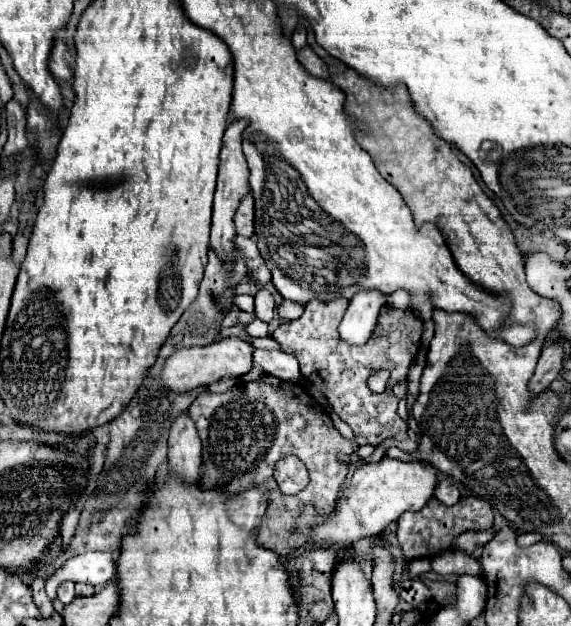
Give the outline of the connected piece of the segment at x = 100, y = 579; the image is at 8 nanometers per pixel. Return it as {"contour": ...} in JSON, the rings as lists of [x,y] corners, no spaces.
{"contour":[[[82,553],[66,561],[62,569],[58,569],[48,581],[46,581],[46,595],[50,601],[56,599],[56,587],[62,581],[74,581],[74,583],[90,583],[94,587],[106,585],[116,577],[116,561],[110,553]]]}

